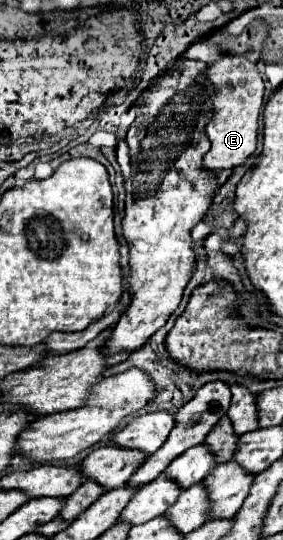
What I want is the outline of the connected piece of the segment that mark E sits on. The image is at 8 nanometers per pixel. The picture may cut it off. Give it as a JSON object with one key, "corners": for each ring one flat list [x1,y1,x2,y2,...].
{"corners":[[223,56,217,62,207,64,205,76,215,86,213,92,213,116,205,126,205,134,211,142,209,152,203,158,203,168,215,174,223,174,225,170,233,170,255,152,257,148,257,128,259,128,259,112,263,108,263,78,253,62,243,56]]}

